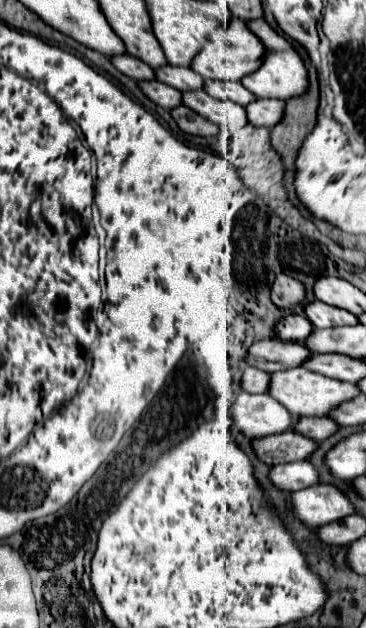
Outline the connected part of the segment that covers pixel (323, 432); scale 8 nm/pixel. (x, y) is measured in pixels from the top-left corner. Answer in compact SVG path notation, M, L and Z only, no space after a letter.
M325 416L325 418L299 418L295 422L293 430L297 430L299 434L303 434L315 442L323 442L329 436L333 436L339 430L339 426L329 416Z

